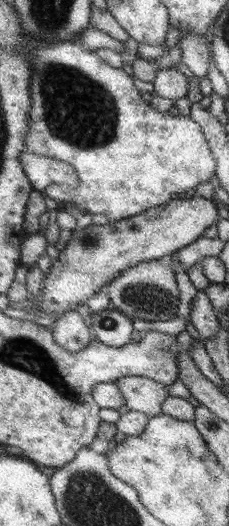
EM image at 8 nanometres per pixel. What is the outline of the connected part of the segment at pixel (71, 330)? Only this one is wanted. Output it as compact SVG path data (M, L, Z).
M67 310L65 316L55 319L51 330L57 344L71 352L81 351L92 340L87 322L77 310Z

